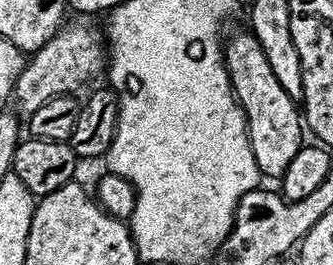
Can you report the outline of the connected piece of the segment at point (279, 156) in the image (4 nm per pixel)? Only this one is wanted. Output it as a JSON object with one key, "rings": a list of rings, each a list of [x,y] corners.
{"rings":[[[251,31],[233,33],[224,38],[225,66],[229,72],[229,82],[241,109],[245,113],[245,126],[249,128],[251,151],[255,155],[257,170],[266,178],[280,179],[287,171],[291,159],[300,151],[303,144],[303,117],[299,112],[298,102],[275,79],[259,39]]]}

